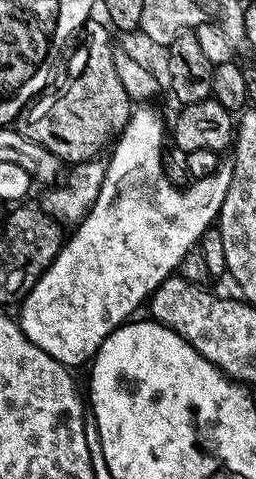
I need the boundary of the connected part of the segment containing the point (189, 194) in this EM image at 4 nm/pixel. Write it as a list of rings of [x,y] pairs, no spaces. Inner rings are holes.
[[[138,104],[131,109],[130,119],[117,135],[114,151],[113,146],[109,151],[100,192],[85,218],[77,223],[75,230],[78,231],[65,239],[57,258],[21,299],[22,311],[16,314],[16,321],[28,340],[39,343],[49,354],[70,354],[71,367],[89,363],[111,330],[123,325],[133,315],[130,313],[177,271],[186,253],[199,245],[203,232],[217,223],[224,197],[231,187],[234,166],[228,160],[221,161],[208,176],[193,179],[185,188],[171,184],[161,167],[162,118],[156,107],[144,105],[148,104]]]

